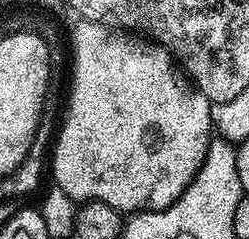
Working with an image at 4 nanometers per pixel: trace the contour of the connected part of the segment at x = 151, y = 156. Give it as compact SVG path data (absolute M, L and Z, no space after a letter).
M101 22L76 23L71 40L69 36L70 49L75 49L71 103L68 106L66 103L67 119L63 118L58 127L53 142L55 159L49 162L50 172L55 173L54 185L60 186L76 203L109 204L109 208L127 216L145 210L165 210L185 192L205 160L213 137L212 102L158 42Z

